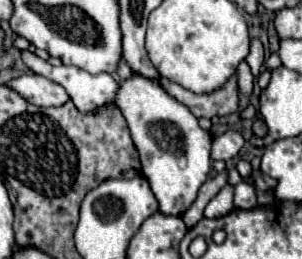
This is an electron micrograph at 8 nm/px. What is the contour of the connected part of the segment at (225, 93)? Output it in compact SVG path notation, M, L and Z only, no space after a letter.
M233 75L221 89L211 91L211 93L191 93L187 89L183 89L181 85L167 81L165 77L157 77L157 83L171 95L175 97L179 103L183 103L195 117L207 117L211 119L213 115L229 115L229 113L237 113L239 105L237 105L237 77Z

